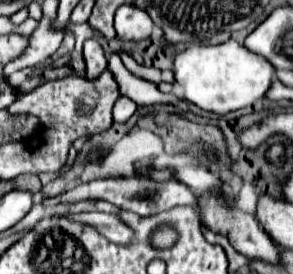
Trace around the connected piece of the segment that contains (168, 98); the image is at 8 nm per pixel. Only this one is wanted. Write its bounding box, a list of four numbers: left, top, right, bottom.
[108,53,180,105]

